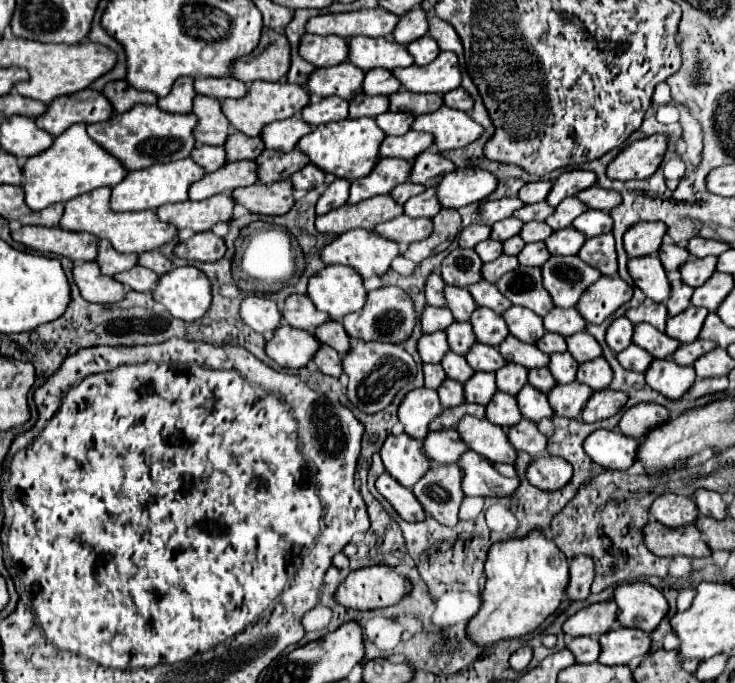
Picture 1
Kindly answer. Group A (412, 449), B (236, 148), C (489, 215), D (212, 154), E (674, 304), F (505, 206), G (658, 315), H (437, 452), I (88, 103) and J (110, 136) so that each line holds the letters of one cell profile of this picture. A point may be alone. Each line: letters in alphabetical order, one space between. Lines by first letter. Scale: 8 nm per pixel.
A
B
C F
D
E
G
H
I
J

